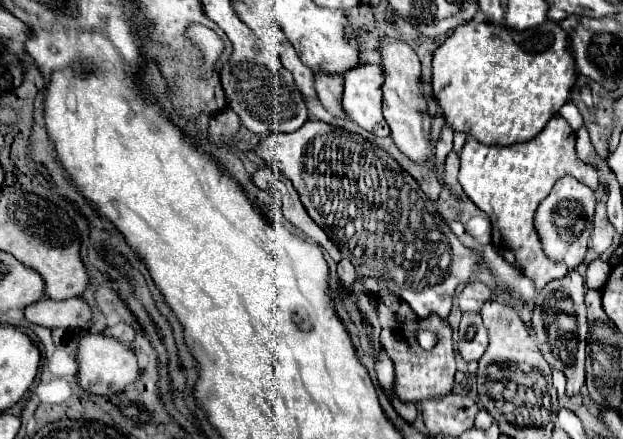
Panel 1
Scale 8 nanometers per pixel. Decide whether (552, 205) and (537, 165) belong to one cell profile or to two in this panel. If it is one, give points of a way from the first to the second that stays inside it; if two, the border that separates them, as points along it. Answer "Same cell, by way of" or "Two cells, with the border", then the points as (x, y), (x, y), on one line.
Two cells, with the border (542, 244), (538, 230), (534, 225), (534, 217), (539, 204), (551, 193), (555, 182), (565, 174), (572, 174), (587, 186)

